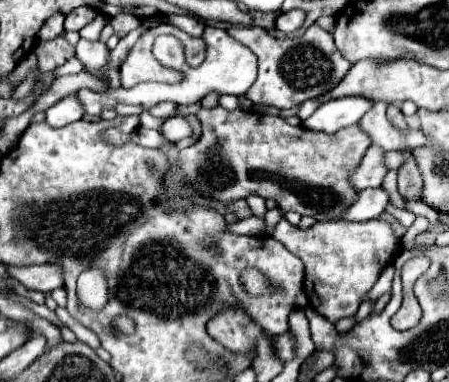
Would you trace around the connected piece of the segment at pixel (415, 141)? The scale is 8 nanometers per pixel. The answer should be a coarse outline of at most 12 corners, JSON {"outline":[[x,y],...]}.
{"outline":[[387,102],[359,126],[383,150],[417,150],[429,144],[420,129],[398,130],[385,118]]}

